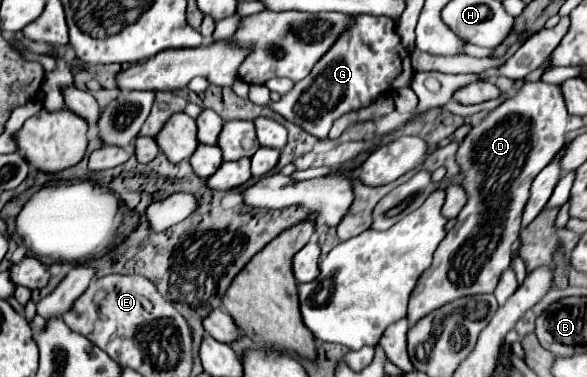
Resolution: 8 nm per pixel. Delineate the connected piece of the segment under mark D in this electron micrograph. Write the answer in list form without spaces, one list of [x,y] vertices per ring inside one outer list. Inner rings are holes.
[[[525,81],[519,91],[497,105],[481,123],[471,127],[455,155],[463,175],[461,187],[467,193],[467,203],[455,227],[437,247],[433,265],[419,277],[411,293],[409,325],[415,325],[425,313],[453,299],[493,293],[501,271],[511,263],[513,243],[519,239],[531,183],[565,143],[567,121],[569,115],[559,85]]]

